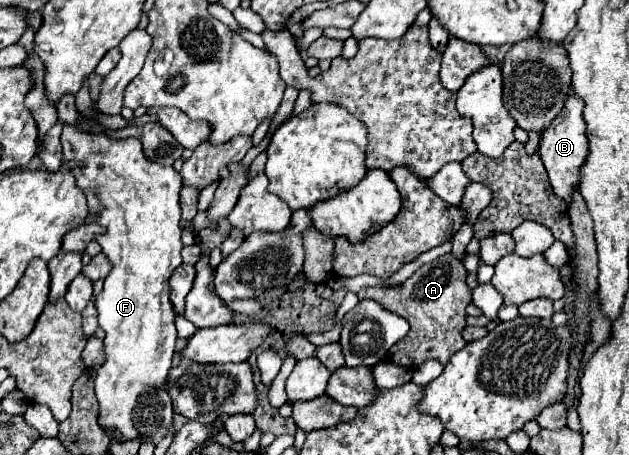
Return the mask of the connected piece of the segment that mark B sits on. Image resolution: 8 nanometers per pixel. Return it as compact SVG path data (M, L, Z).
M568 94L564 100L564 108L562 112L552 120L550 128L544 130L542 140L540 140L540 158L548 170L548 178L550 184L554 188L554 192L564 198L566 202L570 202L570 194L572 190L580 184L580 166L584 164L586 152L588 152L588 140L584 134L584 120L582 120L582 108L584 104L580 102L580 98L576 98L574 94Z

